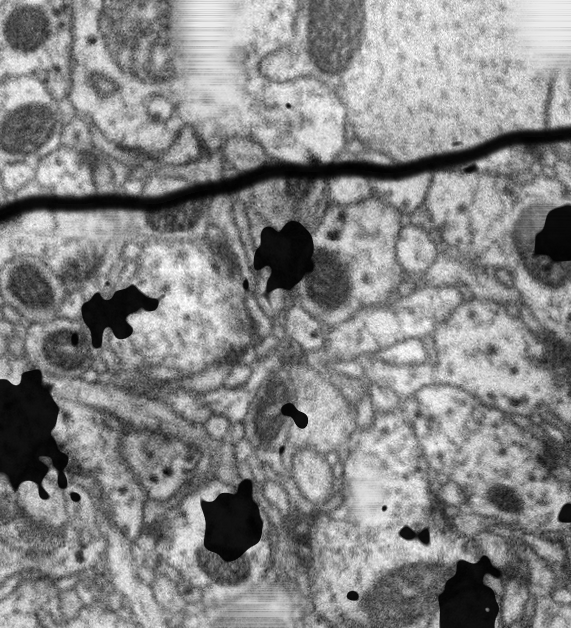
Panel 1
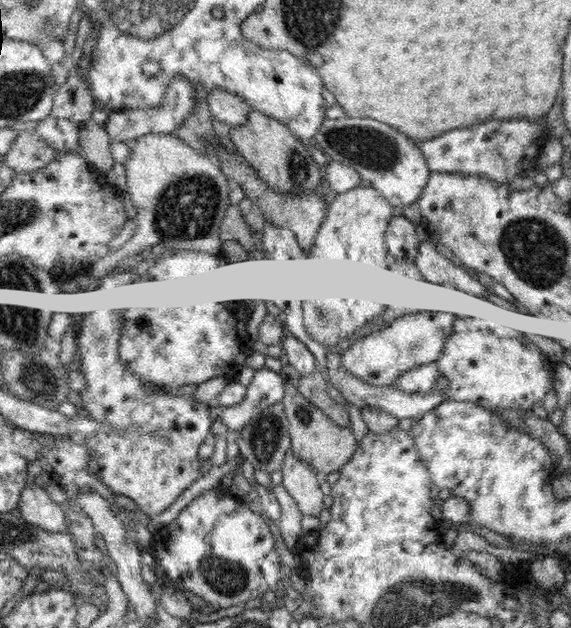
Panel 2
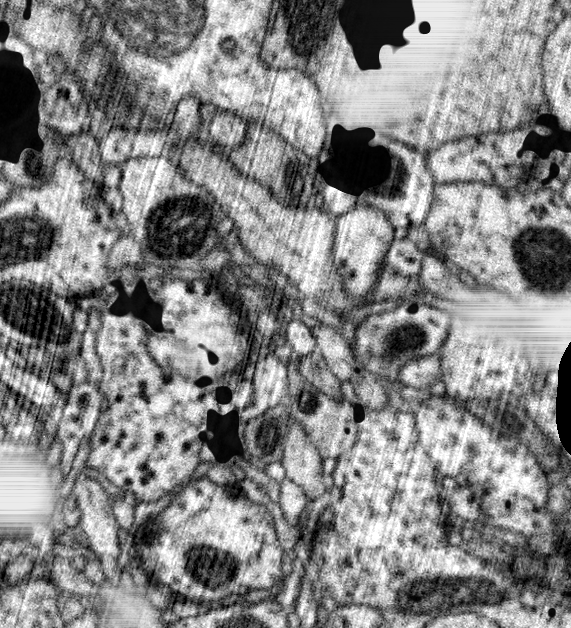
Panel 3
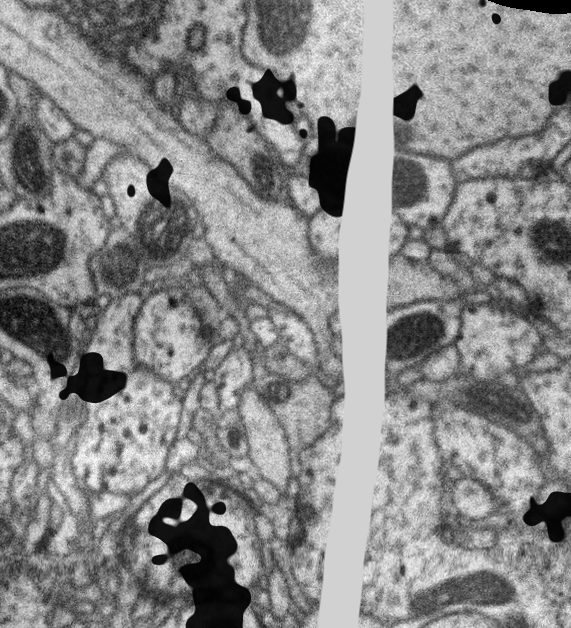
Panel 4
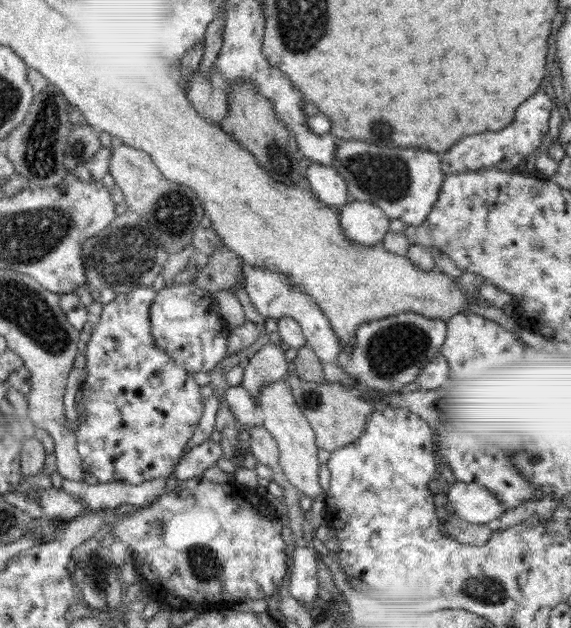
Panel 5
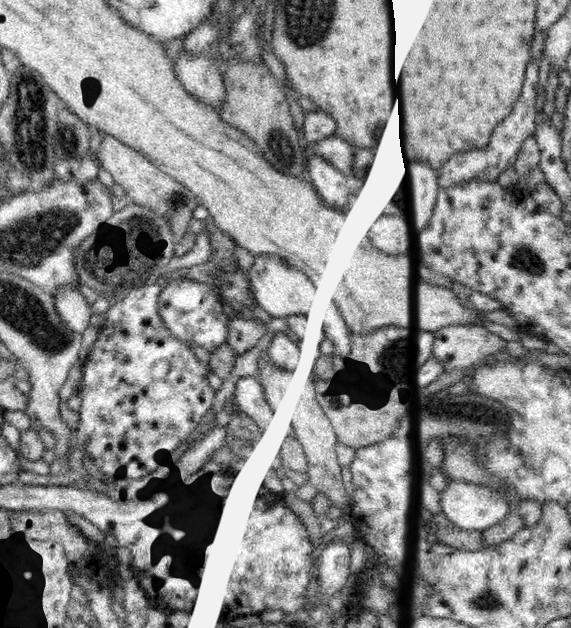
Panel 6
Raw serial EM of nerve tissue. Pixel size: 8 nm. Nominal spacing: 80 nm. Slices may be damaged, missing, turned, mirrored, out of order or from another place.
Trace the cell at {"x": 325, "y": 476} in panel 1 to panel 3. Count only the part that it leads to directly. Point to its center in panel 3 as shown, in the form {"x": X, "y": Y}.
{"x": 303, "y": 464}

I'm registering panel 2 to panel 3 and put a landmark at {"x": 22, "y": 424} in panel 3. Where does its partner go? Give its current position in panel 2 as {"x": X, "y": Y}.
{"x": 4, "y": 444}

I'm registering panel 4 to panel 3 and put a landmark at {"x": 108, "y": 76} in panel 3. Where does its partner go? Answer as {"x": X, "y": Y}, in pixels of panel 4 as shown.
{"x": 84, "y": 83}

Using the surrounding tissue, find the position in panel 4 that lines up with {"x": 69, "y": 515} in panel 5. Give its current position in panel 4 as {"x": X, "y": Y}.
{"x": 56, "y": 526}

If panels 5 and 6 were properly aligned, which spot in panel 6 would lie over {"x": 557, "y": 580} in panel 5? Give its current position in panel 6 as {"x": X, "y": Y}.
{"x": 556, "y": 592}

